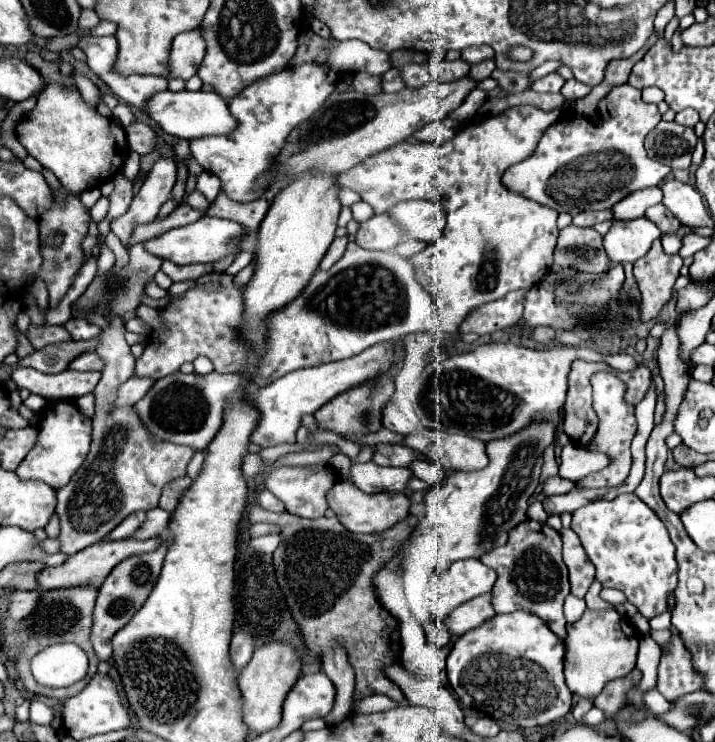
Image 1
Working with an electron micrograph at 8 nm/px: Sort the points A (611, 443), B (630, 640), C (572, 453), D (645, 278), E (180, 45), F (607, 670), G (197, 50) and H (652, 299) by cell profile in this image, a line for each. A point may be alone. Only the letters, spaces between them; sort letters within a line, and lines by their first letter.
A
B F
C
D H
E G

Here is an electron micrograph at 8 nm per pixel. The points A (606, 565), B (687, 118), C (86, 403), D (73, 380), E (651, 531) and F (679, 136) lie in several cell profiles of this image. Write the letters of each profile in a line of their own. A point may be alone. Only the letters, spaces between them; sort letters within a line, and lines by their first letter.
A E
B
C
D
F

